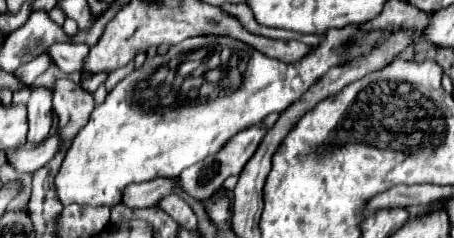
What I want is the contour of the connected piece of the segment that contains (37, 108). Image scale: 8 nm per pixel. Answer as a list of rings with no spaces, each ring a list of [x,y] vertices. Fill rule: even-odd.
[[[44,86],[34,88],[26,106],[28,106],[28,124],[30,124],[28,140],[32,144],[42,144],[42,140],[48,138],[54,124],[50,90]]]

